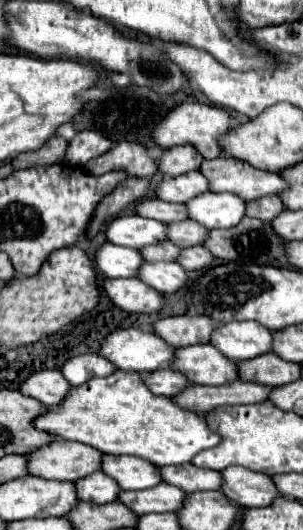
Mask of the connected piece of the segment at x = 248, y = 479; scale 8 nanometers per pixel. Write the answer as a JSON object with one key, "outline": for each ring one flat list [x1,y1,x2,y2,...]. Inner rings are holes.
{"outline":[[240,466,224,468,222,476,222,492,242,508,256,508,256,506,270,506,274,498,278,498,278,490,270,476,258,474]]}

